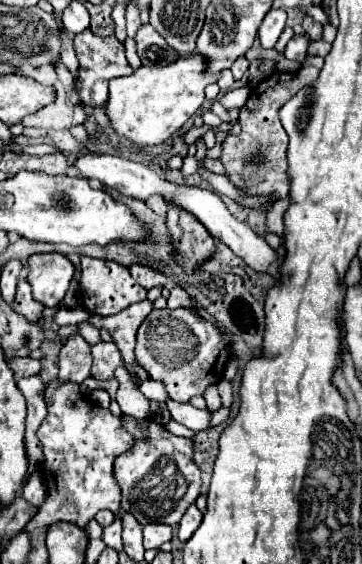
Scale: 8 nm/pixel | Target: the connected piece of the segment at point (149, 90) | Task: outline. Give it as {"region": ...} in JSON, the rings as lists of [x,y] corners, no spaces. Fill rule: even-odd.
{"region":[[[201,53],[187,57],[177,57],[167,67],[139,67],[129,77],[117,77],[109,81],[109,101],[105,113],[111,127],[139,143],[139,145],[159,145],[171,135],[175,135],[183,123],[203,105],[205,87],[217,83],[217,75],[207,75],[207,59]]]}

